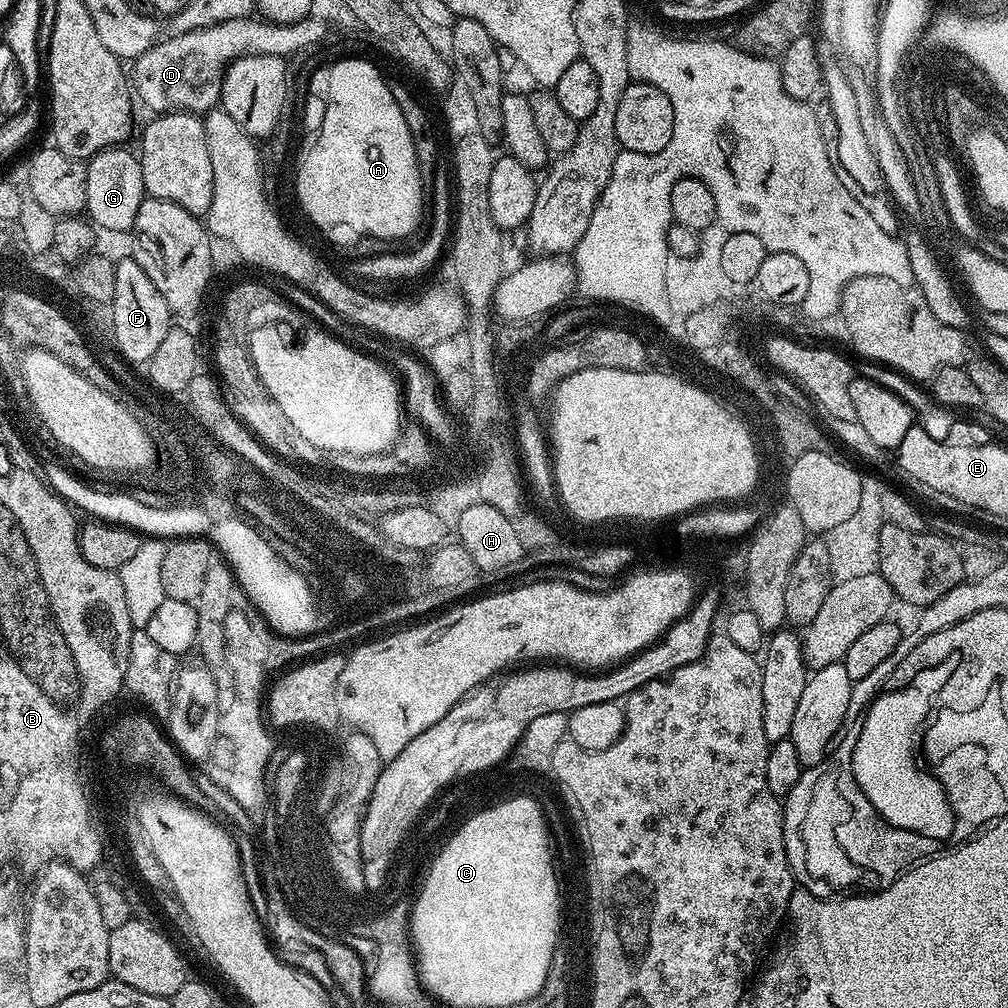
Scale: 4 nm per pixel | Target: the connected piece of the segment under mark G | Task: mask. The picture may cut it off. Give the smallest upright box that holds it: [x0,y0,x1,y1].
[86,146,146,232]

